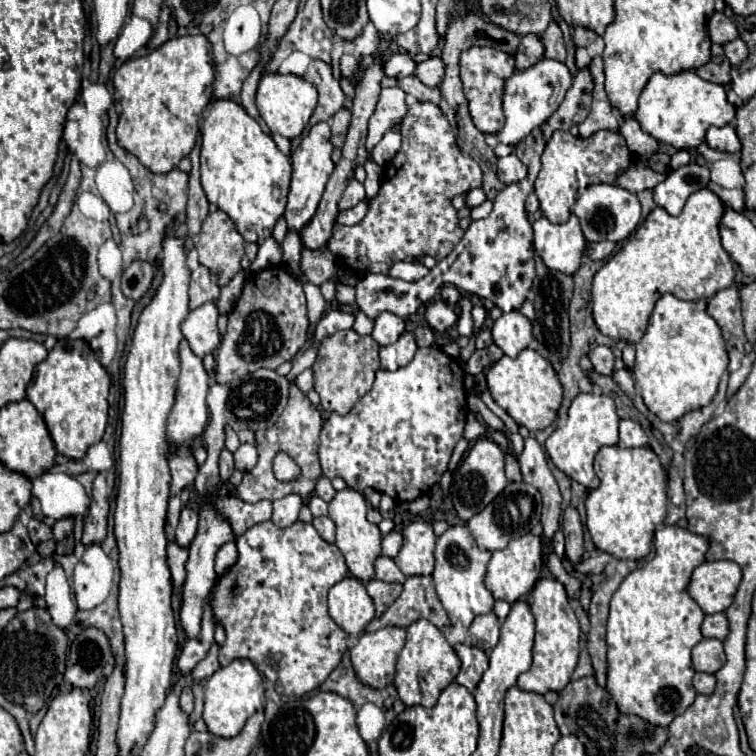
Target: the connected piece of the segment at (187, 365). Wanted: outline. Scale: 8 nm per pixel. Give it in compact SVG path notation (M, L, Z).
M182 339L180 343L180 375L178 375L178 385L176 385L176 401L174 407L168 415L168 445L178 447L190 443L194 437L198 437L206 423L208 423L208 405L206 405L206 393L210 389L210 377L208 371L204 369L202 357L194 355L188 341Z

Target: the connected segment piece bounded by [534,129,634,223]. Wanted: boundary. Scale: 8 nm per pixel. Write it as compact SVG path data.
M602 129L584 139L574 137L568 131L556 131L546 143L546 149L542 153L542 171L534 185L544 217L552 223L564 223L570 217L570 207L576 201L578 186L581 190L596 183L614 185L618 175L624 173L632 163L634 155L628 151L626 141L620 133Z

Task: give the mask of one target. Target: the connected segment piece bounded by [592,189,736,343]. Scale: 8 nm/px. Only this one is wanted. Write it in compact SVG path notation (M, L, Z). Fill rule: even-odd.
M700 189L692 193L678 217L668 215L662 207L656 207L644 223L632 233L624 247L612 255L602 269L594 275L592 283L592 315L596 321L596 327L600 329L602 335L608 335L616 341L628 341L628 343L638 343L646 331L648 317L652 313L652 305L656 299L664 293L672 293L678 299L710 299L714 293L720 289L726 289L734 283L734 263L728 257L728 253L720 245L720 235L718 235L718 221L722 217L722 201L718 195L714 195L710 189Z

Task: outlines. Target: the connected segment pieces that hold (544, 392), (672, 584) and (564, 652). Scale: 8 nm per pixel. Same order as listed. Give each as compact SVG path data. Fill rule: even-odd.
M524 349L516 359L502 357L488 369L486 381L492 399L516 421L516 425L522 425L534 433L554 423L562 403L562 385L550 361L540 357L534 349Z
M678 525L658 527L654 535L654 557L634 569L612 595L608 617L608 681L606 689L616 701L620 713L638 715L654 727L668 727L678 715L682 715L694 701L696 691L692 687L692 661L690 651L702 639L700 623L704 619L702 609L688 595L686 587L692 571L704 561L708 539L694 535Z
M540 579L532 589L530 601L532 615L536 619L536 637L534 637L534 659L532 667L518 677L518 687L522 691L546 693L546 691L560 691L568 685L574 667L578 663L580 652L580 625L578 619L568 603L566 589L556 579Z

